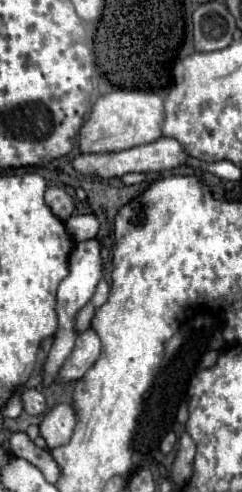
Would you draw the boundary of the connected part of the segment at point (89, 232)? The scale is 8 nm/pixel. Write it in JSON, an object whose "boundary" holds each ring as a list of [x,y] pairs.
{"boundary":[[[75,214],[65,222],[65,226],[75,240],[93,240],[99,232],[99,220],[93,214]]]}

